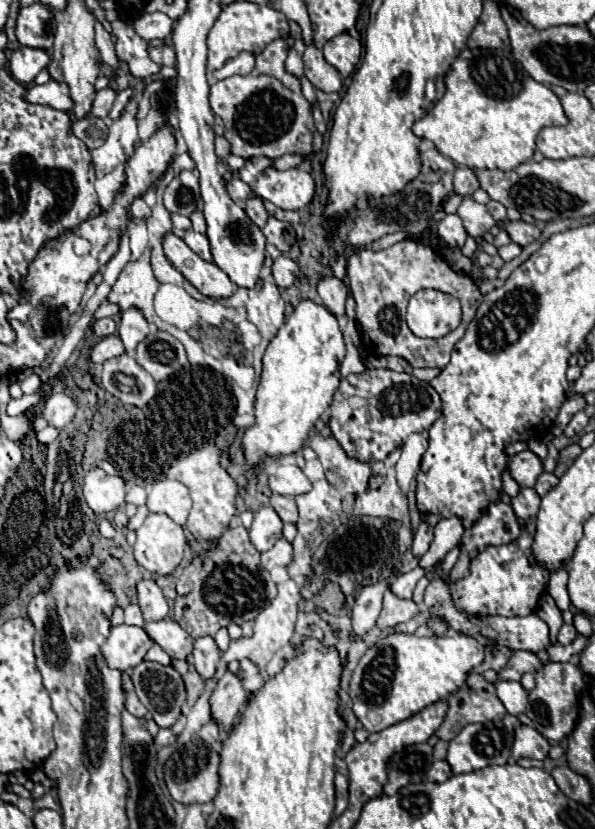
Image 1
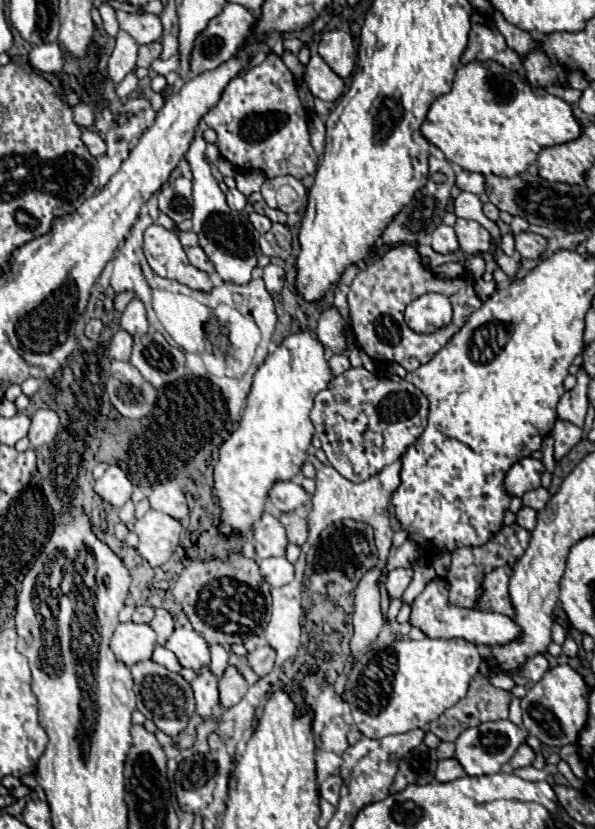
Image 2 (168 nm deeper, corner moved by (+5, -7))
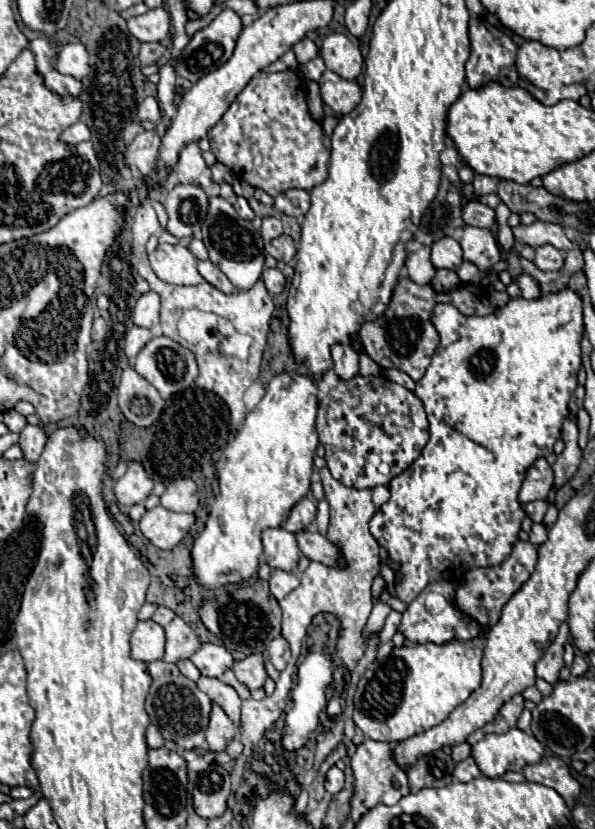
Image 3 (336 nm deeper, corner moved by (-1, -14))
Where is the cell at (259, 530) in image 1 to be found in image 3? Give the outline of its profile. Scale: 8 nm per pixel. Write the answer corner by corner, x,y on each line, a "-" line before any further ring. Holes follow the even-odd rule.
283,527
265,529
263,531
263,547
265,547
265,561
273,569
281,571
295,571
299,561
299,547
293,533
285,531

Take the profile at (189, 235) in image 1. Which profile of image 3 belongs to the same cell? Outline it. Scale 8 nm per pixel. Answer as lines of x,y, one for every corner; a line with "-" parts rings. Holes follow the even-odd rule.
199,261
199,273
201,273
201,277
203,277
207,283
211,283
215,289
219,289
219,291
223,291
223,293
227,293
227,295
231,295
231,293
237,291
237,289
231,285
231,281
219,271
219,267
213,265
211,261

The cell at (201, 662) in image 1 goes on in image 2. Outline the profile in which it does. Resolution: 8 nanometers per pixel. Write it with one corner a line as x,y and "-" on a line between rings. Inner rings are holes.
207,666
197,670
197,680
191,682
191,688
195,692
197,712
201,714
201,718
219,718
223,714
223,708
219,704
217,678

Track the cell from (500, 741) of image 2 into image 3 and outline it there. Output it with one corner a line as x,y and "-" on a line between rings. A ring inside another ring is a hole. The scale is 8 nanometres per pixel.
513,727
503,735
485,735
473,745
473,757
483,775
503,777
507,771
523,771
525,765
539,763
543,747
533,735

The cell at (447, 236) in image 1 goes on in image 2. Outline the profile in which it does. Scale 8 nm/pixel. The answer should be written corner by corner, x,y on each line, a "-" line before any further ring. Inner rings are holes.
437,226
435,232
433,232
433,242
431,242
433,250
439,252
439,254
451,254
451,252
457,252
459,250
459,244
457,244
457,236
455,236
455,230
451,226

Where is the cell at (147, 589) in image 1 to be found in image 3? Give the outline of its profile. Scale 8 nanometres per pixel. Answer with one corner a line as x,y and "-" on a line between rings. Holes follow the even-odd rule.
175,617
169,625
165,625
165,635
167,635
167,645
163,661
167,663
189,659
201,647
199,637
181,617

